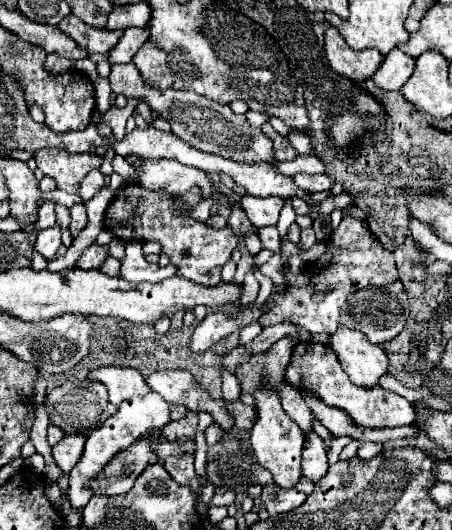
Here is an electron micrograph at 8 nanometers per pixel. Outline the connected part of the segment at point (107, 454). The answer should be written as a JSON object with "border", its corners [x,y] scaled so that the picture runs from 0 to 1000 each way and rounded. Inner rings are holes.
{"border":[[[332,740],[327,747],[319,751],[283,751],[279,758],[270,758],[270,766],[261,770],[261,777],[252,785],[243,785],[221,808],[204,811],[195,830],[190,830],[190,842],[186,842],[186,857],[181,864],[173,868],[173,875],[159,883],[159,891],[150,894],[150,906],[155,906],[155,921],[150,921],[150,940],[155,940],[155,951],[164,958],[177,958],[186,951],[195,951],[195,943],[204,940],[204,921],[195,917],[199,906],[208,906],[226,887],[230,879],[270,849],[279,849],[301,826],[327,819],[332,811],[358,811],[367,800],[376,796],[376,762],[363,758],[350,743]]]}

